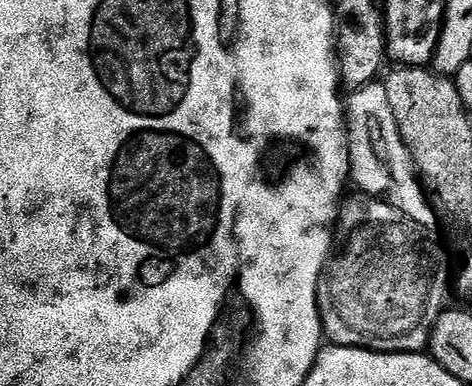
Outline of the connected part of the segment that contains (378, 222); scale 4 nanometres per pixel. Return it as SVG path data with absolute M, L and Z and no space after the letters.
M355 192L355 195L350 198L351 195L339 208L339 221L335 231L337 249L328 258L322 274L319 275L319 318L323 322L324 335L334 345L372 350L378 354L418 354L426 351L431 340L433 324L445 309L443 297L447 294L447 286L449 290L449 282L448 279L446 282L445 279L439 278L438 272L435 271L435 254L431 251L430 240L423 235L425 233L424 227L419 226L413 220L409 220L409 216L405 216L387 202L382 202L380 198L372 198L371 195L362 192Z

